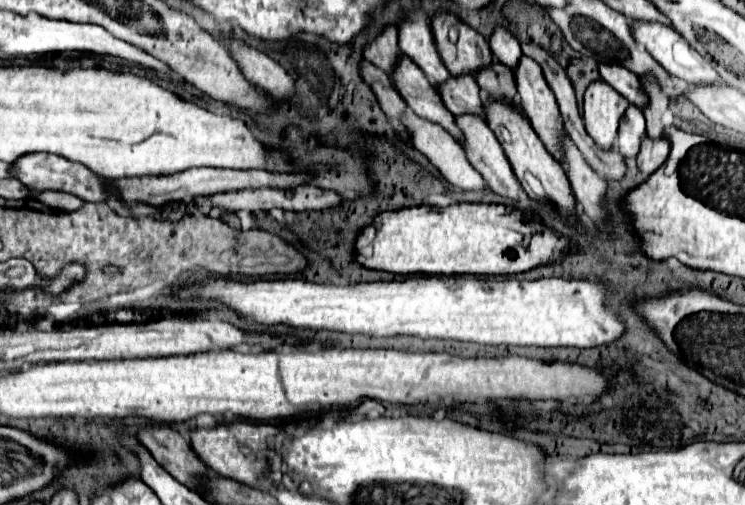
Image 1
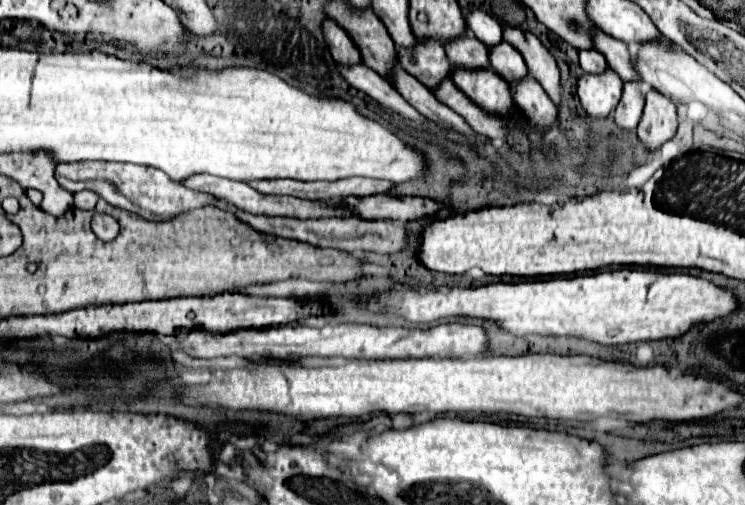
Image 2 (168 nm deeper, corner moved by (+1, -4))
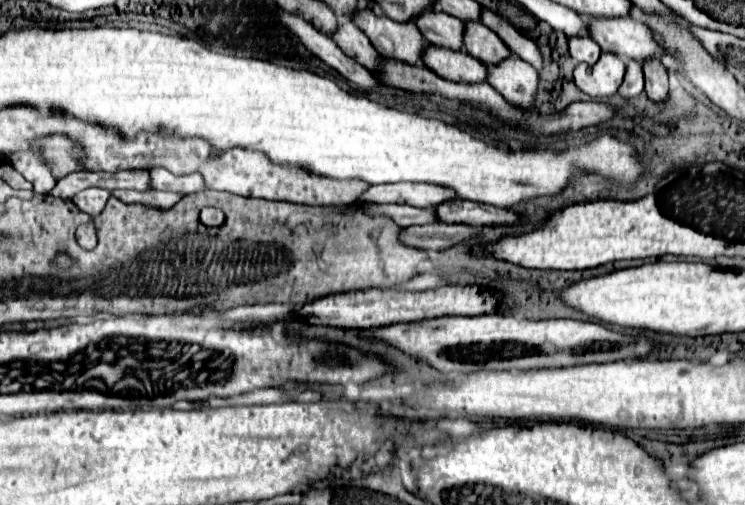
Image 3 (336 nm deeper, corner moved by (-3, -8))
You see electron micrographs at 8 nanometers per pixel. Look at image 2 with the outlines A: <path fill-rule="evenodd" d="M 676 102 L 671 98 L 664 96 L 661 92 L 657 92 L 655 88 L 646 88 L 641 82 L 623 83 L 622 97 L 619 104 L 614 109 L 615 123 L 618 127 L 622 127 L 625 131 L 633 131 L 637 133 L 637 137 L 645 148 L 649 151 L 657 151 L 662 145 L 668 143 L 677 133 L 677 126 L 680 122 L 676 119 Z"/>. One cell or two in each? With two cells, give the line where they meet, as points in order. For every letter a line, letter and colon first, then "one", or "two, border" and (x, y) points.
A: two, border (644, 89), (644, 105), (636, 131)

